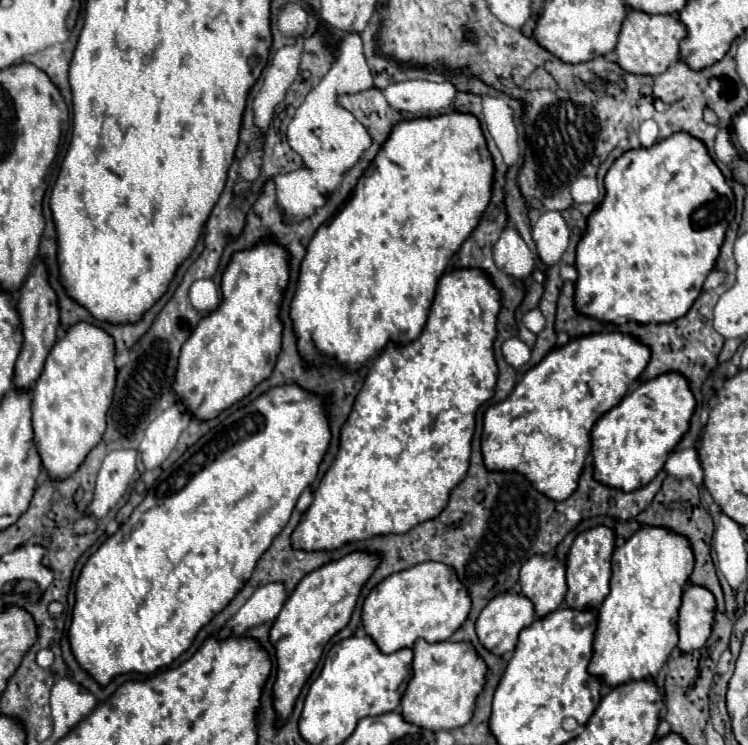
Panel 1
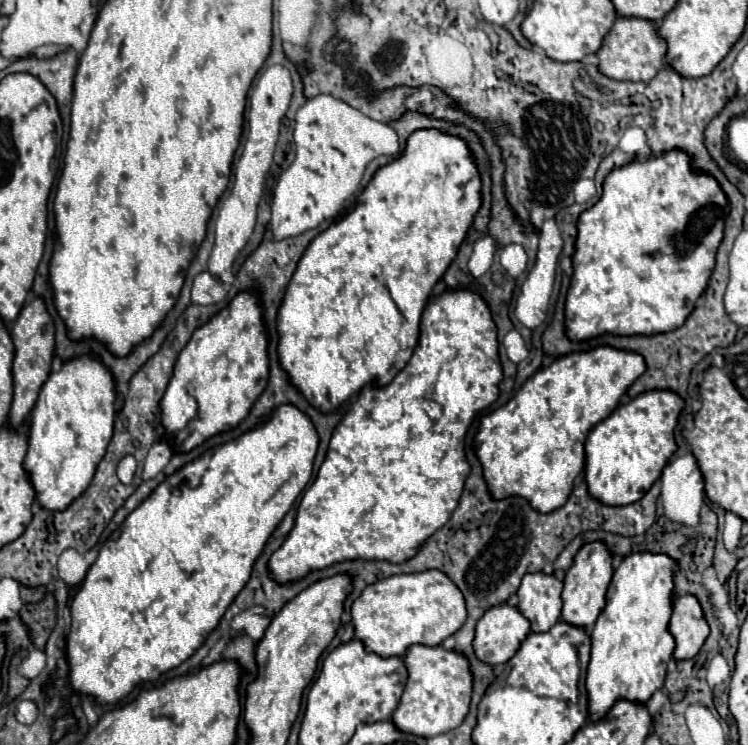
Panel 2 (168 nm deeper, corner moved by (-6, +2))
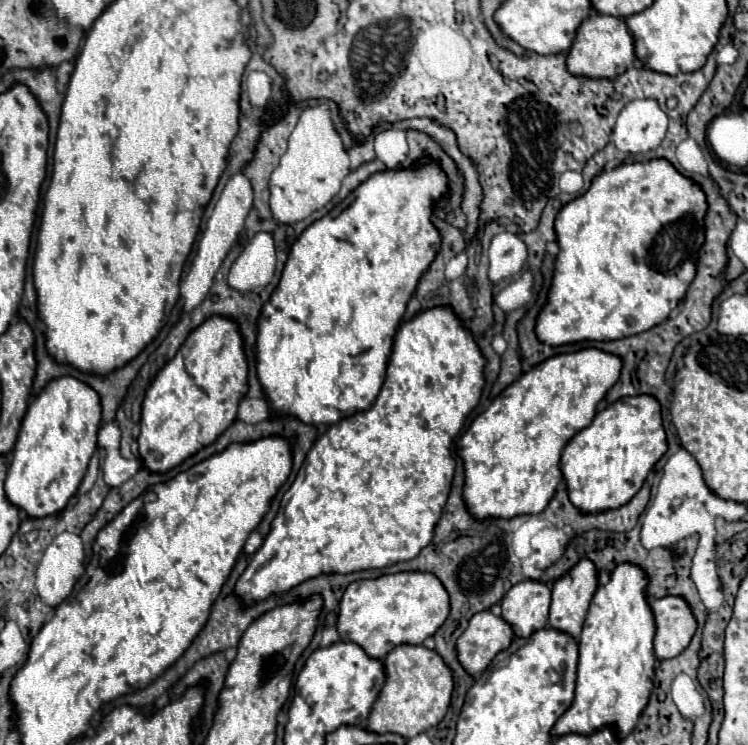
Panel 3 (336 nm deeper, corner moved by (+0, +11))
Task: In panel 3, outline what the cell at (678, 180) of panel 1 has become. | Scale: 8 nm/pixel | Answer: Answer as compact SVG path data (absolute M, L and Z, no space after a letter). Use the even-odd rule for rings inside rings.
M653 158L649 162L625 162L613 168L611 172L601 172L599 176L593 178L591 188L571 200L569 204L563 206L563 210L557 214L555 220L555 232L557 232L557 244L559 244L559 254L555 260L555 274L553 274L553 284L549 290L549 300L543 308L543 312L537 318L537 336L541 342L551 344L551 346L561 346L561 344L571 344L571 342L581 342L581 340L617 340L633 334L641 334L663 320L669 318L669 314L677 308L677 304L683 300L689 284L693 282L697 274L697 252L705 242L705 214L707 214L707 198L705 192L697 182L691 178L679 174L675 166L665 160L665 158Z

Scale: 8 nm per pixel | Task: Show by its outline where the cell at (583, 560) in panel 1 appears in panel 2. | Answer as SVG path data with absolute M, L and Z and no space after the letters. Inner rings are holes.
M601 541L581 547L581 551L577 553L571 569L565 573L563 595L561 595L561 599L563 599L561 619L567 621L569 625L579 625L583 629L591 627L595 623L595 619L599 617L603 605L605 605L605 593L607 593L611 575L613 575L611 553L607 551L607 547Z

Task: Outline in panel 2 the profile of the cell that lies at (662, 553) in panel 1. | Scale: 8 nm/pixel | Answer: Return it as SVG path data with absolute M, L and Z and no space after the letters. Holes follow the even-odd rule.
M631 553L615 569L611 585L607 589L607 603L591 629L591 659L587 667L587 697L591 721L603 719L609 713L611 705L615 705L615 701L619 699L645 705L651 695L663 687L667 661L671 659L675 649L675 639L667 629L673 605L673 569L675 561L671 557L653 553Z

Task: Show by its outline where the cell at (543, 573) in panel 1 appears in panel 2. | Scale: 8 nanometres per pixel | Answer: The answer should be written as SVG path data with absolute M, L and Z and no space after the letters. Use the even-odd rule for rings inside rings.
M527 573L517 591L517 609L529 619L533 633L545 633L561 617L563 583L555 575Z

